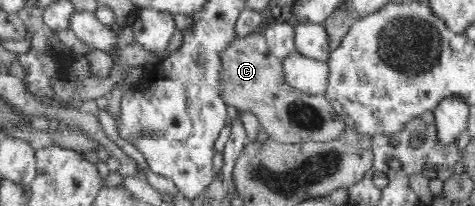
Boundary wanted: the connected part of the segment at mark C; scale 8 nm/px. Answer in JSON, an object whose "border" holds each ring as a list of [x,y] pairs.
{"border":[[[259,32],[229,41],[219,53],[219,60],[219,98],[223,104],[236,107],[239,112],[253,113],[271,139],[286,144],[329,142],[347,128],[344,119],[332,108],[325,95],[308,95],[288,85],[282,61],[270,53]]]}

